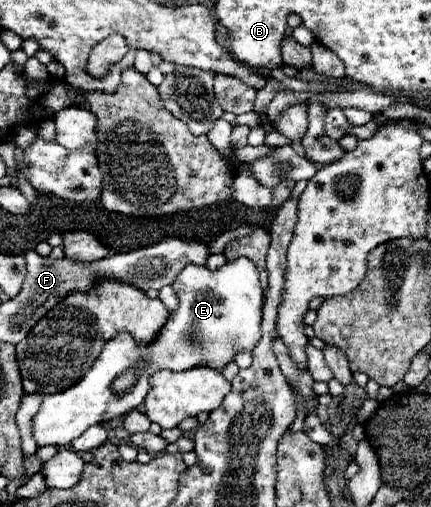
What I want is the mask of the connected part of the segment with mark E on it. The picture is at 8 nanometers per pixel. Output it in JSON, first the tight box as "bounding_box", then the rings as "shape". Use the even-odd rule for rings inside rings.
{"bounding_box":[32,258,262,446],"shape":[[[248,258],[226,262],[216,272],[206,266],[188,264],[172,286],[180,298],[180,306],[170,314],[168,324],[158,334],[158,340],[150,346],[136,346],[132,336],[124,332],[106,342],[98,360],[86,376],[74,384],[74,388],[44,396],[38,414],[32,418],[32,436],[38,446],[68,446],[88,426],[112,420],[138,408],[150,390],[150,374],[160,368],[186,370],[206,364],[222,370],[234,360],[238,350],[252,350],[260,340],[262,288],[258,270]],[[124,374],[128,374],[128,390],[114,384]]]}

